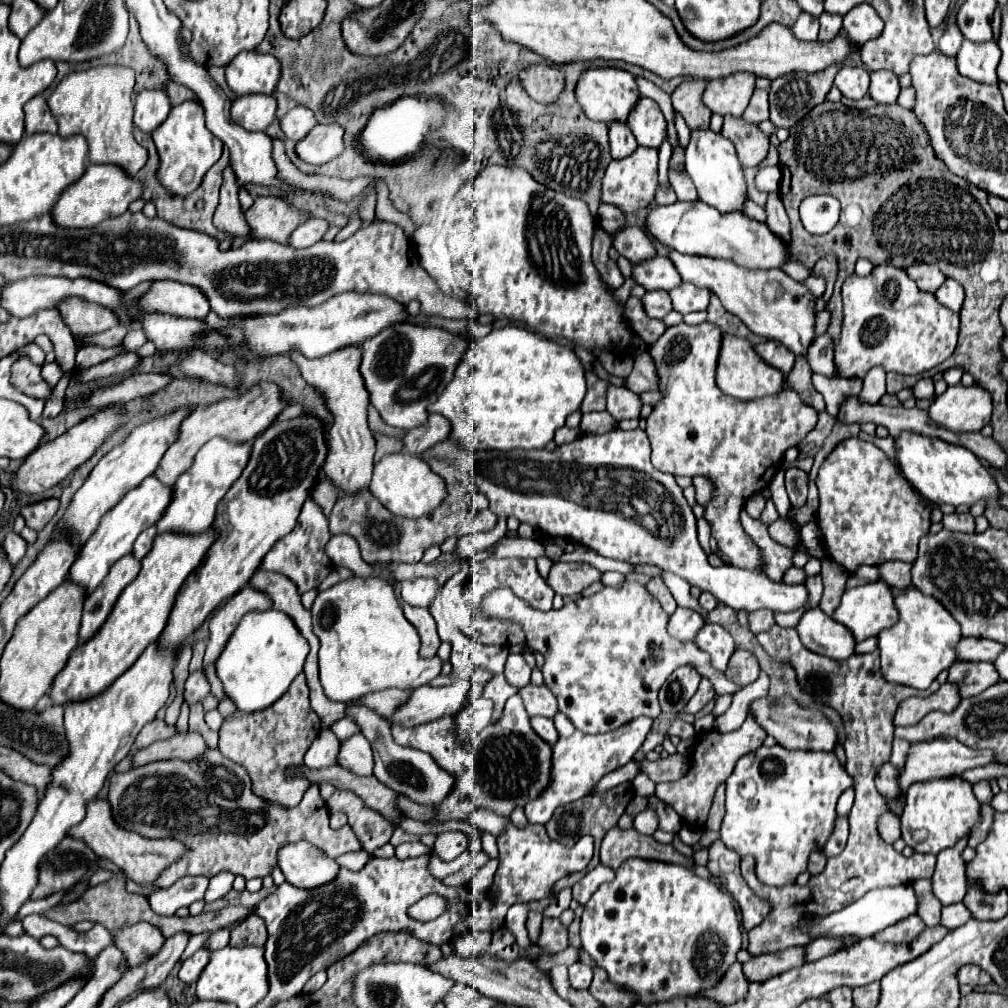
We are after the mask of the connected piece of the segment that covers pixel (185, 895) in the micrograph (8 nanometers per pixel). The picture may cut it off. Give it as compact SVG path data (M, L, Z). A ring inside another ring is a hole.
M185 876L179 882L175 882L167 890L157 890L149 896L149 906L155 910L155 914L171 916L175 910L193 904L195 900L203 900L203 894L207 890L209 878L205 876Z

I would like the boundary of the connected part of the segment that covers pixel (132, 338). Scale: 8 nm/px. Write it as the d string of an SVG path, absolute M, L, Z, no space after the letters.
M141 328L129 330L129 332L125 334L125 338L123 338L123 346L129 348L129 350L137 350L137 348L141 348L145 342L147 342L147 338L145 338L145 334L143 334Z

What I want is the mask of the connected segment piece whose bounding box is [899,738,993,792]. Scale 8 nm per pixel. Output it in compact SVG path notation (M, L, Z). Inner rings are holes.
M935 738L935 740L927 740L927 742L919 742L919 744L911 744L909 752L907 752L907 760L903 764L903 768L899 770L899 788L903 788L903 792L907 792L907 788L915 782L923 782L923 780L935 780L935 778L949 778L949 776L957 776L969 768L975 766L983 766L993 762L993 752L983 752L977 748L967 748L957 740L951 738Z

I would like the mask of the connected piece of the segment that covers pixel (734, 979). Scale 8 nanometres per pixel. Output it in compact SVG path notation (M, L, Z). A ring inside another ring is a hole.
M735 962L731 968L727 968L723 980L719 980L719 984L711 992L699 992L699 996L715 996L715 1000L723 1000L723 1006L727 1006L741 1000L747 988L749 984L741 972L741 964Z

